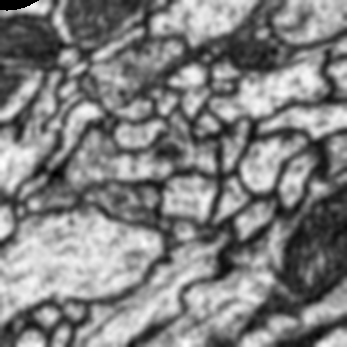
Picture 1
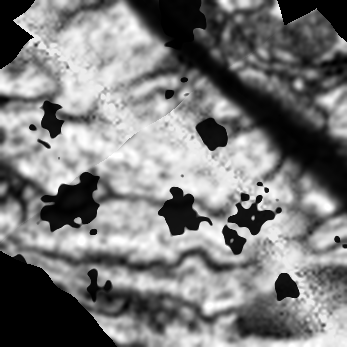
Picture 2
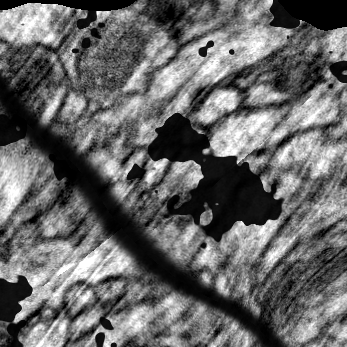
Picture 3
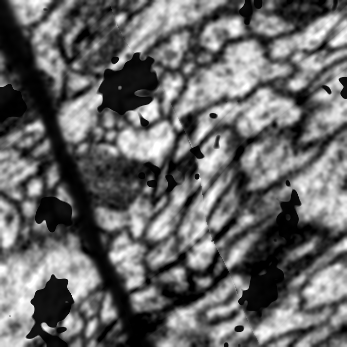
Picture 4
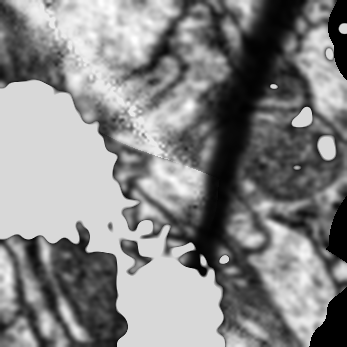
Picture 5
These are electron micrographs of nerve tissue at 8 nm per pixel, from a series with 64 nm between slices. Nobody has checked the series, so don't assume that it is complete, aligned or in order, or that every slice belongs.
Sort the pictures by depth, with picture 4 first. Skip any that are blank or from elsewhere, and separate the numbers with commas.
4, 3, 5, 1, 2

